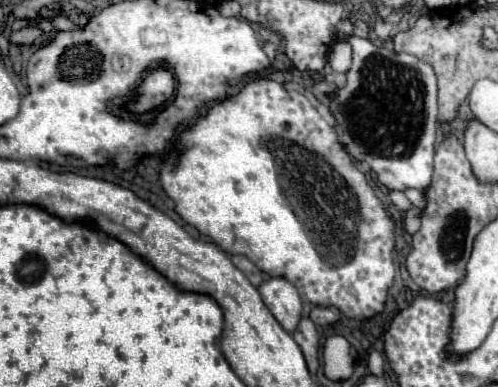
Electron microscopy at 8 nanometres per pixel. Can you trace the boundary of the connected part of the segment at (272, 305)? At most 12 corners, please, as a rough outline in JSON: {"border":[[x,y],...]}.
{"border":[[287,279],[263,281],[259,293],[287,333],[297,329],[303,303]]}

